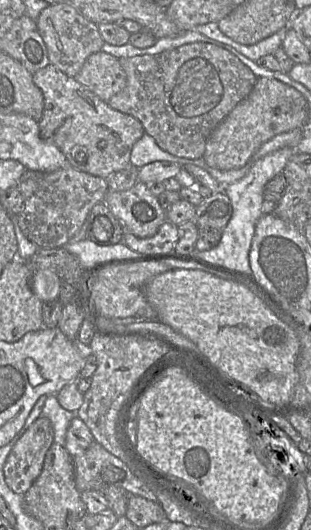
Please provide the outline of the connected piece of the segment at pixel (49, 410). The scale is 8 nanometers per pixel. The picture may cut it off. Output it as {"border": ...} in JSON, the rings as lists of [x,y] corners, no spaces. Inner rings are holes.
{"border":[[[55,394],[42,395],[39,397],[28,415],[23,427],[16,436],[22,436],[21,434],[26,432],[25,430],[31,426],[31,423],[38,415],[43,402],[45,402],[45,404],[43,406],[41,416],[44,416],[51,421],[54,430],[54,442],[65,447],[66,432],[71,420],[76,417],[76,412],[65,410],[60,405]]]}

